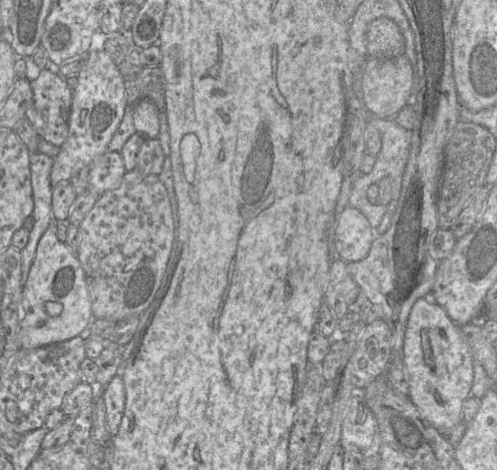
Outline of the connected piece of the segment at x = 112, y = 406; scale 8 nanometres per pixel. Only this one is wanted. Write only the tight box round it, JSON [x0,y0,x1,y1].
[102,374,126,436]

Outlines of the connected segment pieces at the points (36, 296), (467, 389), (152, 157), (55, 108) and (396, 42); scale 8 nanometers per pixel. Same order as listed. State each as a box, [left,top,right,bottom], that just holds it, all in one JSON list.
[[19,221,93,349],[403,297,474,431],[120,132,164,175],[26,63,73,148],[366,17,405,57]]

